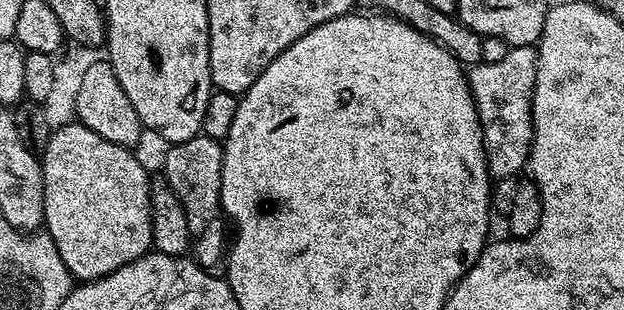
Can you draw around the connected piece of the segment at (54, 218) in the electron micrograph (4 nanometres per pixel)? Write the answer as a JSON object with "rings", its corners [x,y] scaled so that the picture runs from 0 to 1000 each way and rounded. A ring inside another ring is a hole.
{"rings":[[[130,397],[99,403],[82,426],[64,516],[71,565],[71,739],[90,784],[96,835],[109,861],[120,910],[159,906],[179,874],[224,835],[242,813],[244,681],[240,677],[242,561],[234,561],[220,490],[160,448],[154,423]]]}

